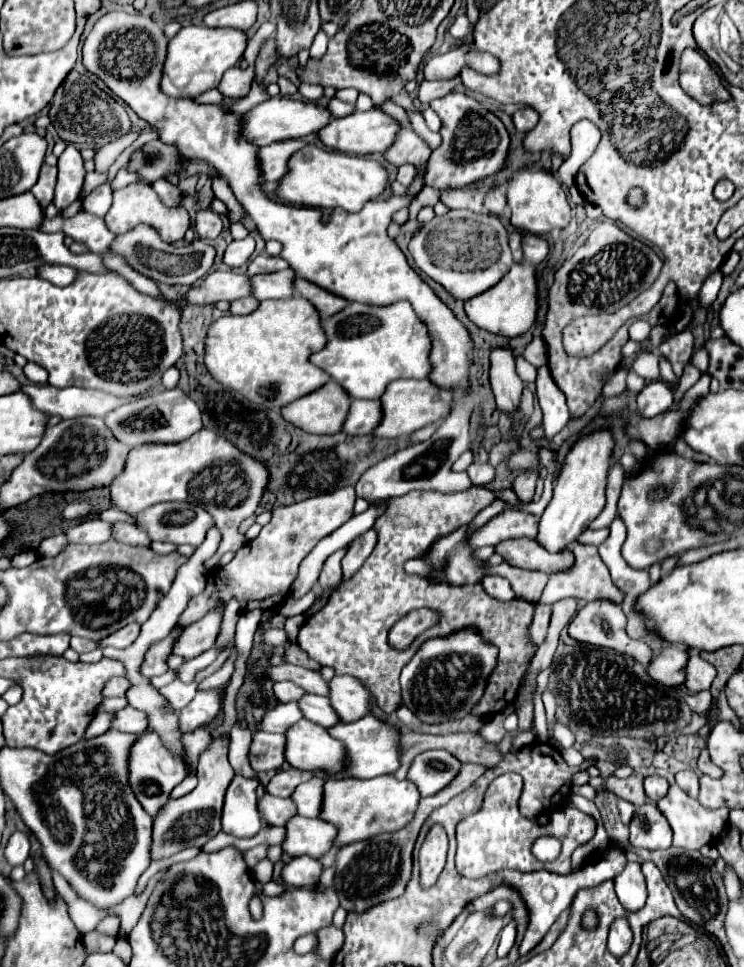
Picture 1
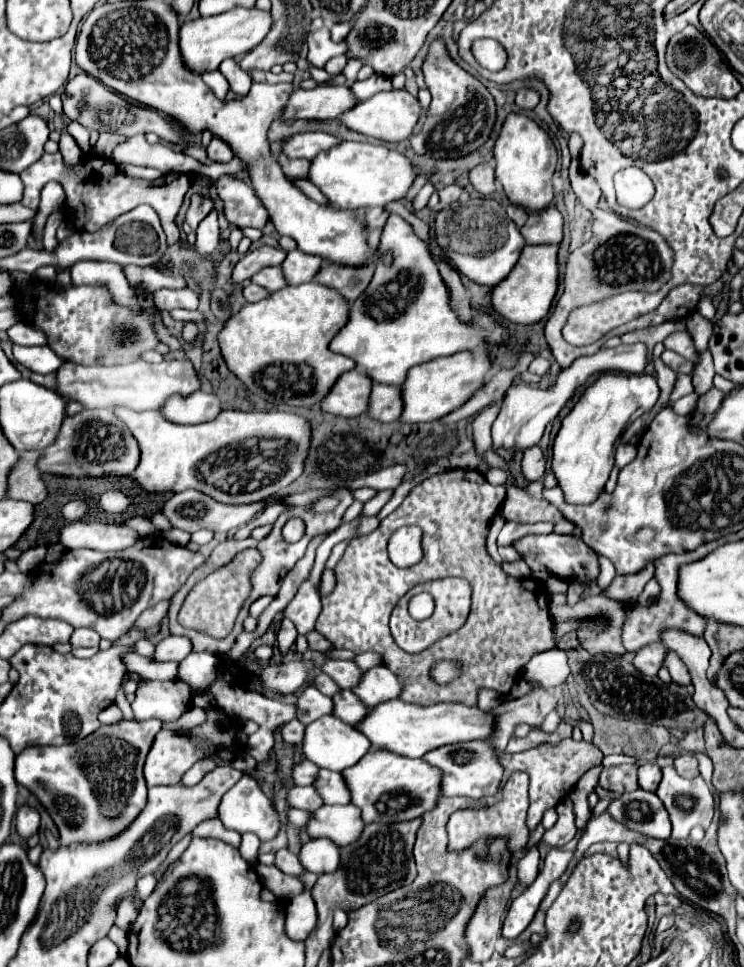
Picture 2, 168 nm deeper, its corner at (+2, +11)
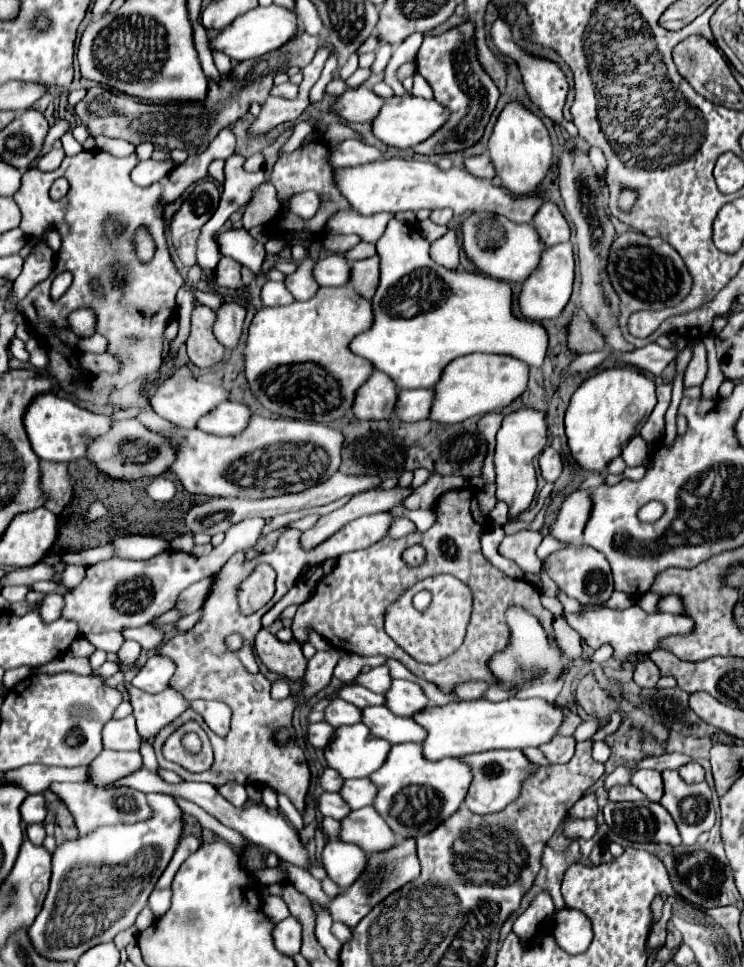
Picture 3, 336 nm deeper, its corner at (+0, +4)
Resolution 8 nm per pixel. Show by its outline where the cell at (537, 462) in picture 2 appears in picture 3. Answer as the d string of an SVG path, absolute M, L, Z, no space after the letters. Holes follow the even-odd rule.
M548 446L538 456L538 466L540 466L540 474L546 482L556 482L556 478L562 472L562 458L554 448Z

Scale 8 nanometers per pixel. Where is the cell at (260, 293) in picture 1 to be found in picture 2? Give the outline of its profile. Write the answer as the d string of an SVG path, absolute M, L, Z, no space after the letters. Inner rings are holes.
M294 249L288 253L286 261L282 263L282 269L284 269L284 275L290 285L300 285L306 281L314 281L322 263L324 263L322 257L306 255L306 253Z

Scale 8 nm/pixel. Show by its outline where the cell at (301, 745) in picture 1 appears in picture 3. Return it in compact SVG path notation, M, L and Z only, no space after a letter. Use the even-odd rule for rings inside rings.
M352 724L352 726L340 726L334 730L328 744L324 746L324 758L326 758L328 768L334 768L346 780L348 778L366 778L376 768L380 768L380 764L384 764L384 760L388 756L388 748L392 748L392 746L386 740L372 736L364 724Z

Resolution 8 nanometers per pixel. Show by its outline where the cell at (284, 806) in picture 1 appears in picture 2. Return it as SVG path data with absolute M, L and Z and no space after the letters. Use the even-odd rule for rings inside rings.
M290 787L286 801L290 807L298 807L306 811L314 811L324 805L322 797L318 797L318 791L314 787Z

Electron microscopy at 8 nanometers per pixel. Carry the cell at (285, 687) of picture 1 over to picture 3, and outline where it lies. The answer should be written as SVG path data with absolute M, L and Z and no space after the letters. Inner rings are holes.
M342 684L338 690L336 690L336 696L358 706L358 708L364 708L364 706L372 706L372 704L384 704L384 698L382 694L374 694L358 684Z

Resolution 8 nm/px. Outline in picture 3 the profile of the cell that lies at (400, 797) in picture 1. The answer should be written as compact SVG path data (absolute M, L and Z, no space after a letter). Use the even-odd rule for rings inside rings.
M414 742L394 744L382 768L372 772L368 778L378 788L374 808L386 820L386 824L392 828L398 840L426 834L432 828L436 828L436 824L452 816L452 812L456 812L464 802L468 784L472 782L472 774L460 760L456 758L444 758L438 762L424 760L420 744Z

